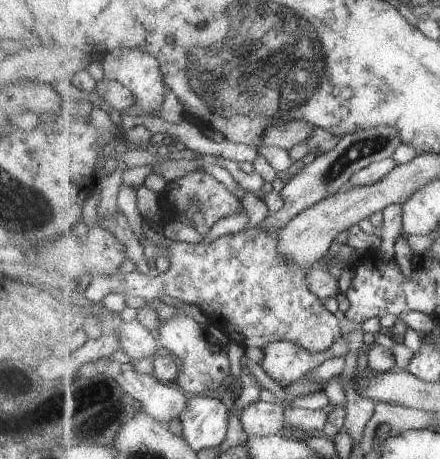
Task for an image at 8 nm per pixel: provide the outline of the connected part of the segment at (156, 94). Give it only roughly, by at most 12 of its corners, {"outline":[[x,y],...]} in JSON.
{"outline":[[140,48],[106,53],[103,77],[137,99],[135,116],[160,113],[168,93],[159,59]]}

